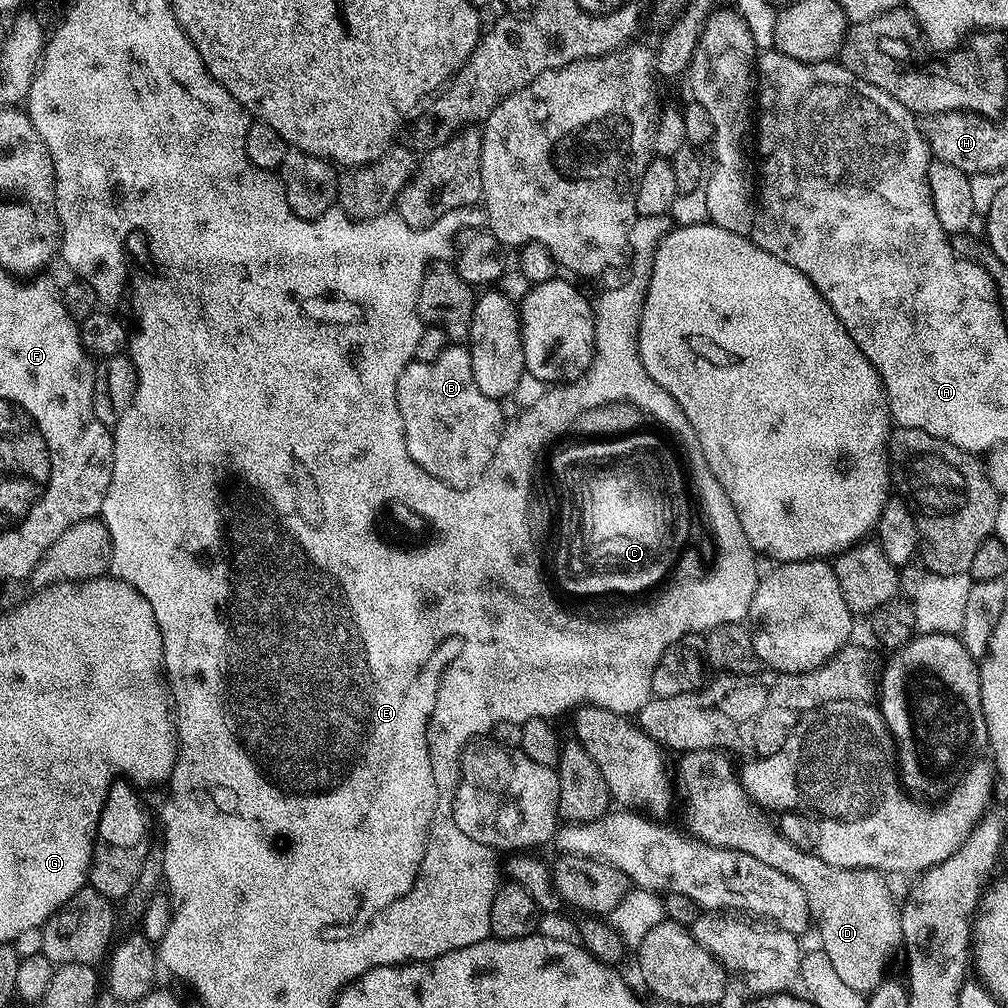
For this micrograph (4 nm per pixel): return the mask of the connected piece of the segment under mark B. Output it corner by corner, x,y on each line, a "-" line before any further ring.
449,346
434,362
413,360
402,370
396,393
410,458
426,474
452,488
466,489
479,484
498,450
506,415
500,409
501,401
478,390
471,351
464,346

